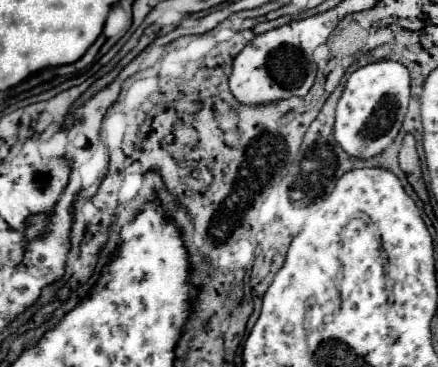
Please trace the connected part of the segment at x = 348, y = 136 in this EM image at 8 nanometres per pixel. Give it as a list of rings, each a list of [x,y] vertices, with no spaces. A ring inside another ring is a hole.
[[[379,61],[349,75],[343,95],[337,103],[333,137],[347,155],[371,159],[389,147],[403,123],[409,103],[409,71],[397,61]]]

